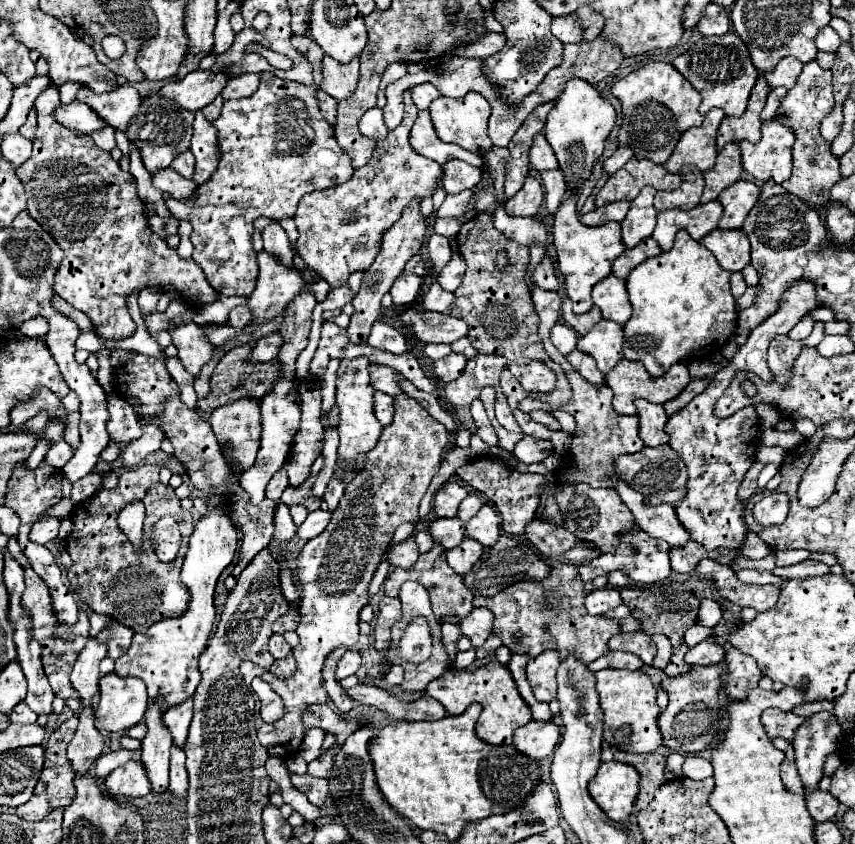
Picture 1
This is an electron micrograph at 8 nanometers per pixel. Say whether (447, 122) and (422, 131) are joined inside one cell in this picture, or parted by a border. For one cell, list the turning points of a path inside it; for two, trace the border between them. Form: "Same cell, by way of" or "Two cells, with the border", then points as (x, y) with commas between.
Two cells, with the border (429, 110), (436, 135), (442, 141), (453, 143), (462, 149), (466, 149), (466, 151), (471, 151), (482, 157)

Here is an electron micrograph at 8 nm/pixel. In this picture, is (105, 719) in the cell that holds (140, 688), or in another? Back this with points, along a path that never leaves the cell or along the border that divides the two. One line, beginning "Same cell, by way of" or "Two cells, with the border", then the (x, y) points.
Same cell, by way of (120, 704)

